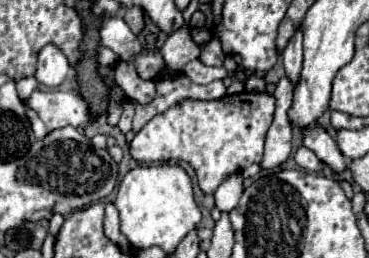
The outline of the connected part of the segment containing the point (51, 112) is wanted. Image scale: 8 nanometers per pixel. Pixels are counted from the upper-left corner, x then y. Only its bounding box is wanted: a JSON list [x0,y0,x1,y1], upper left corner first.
[29,91,93,131]

